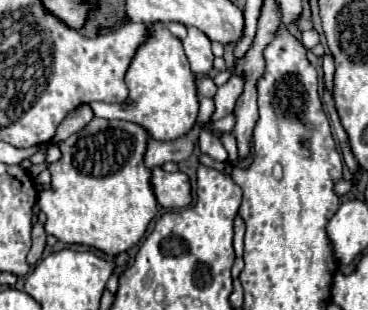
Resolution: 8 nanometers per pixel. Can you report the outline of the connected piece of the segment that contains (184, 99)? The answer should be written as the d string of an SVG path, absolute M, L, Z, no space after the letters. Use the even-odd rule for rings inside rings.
M163 22L149 24L149 36L137 48L131 60L125 82L129 86L129 98L133 104L121 108L121 104L103 106L93 102L91 108L95 116L107 120L129 120L143 126L155 140L177 140L185 136L197 120L199 98L195 88L195 76L189 70L187 56L183 52L181 40L175 38Z

